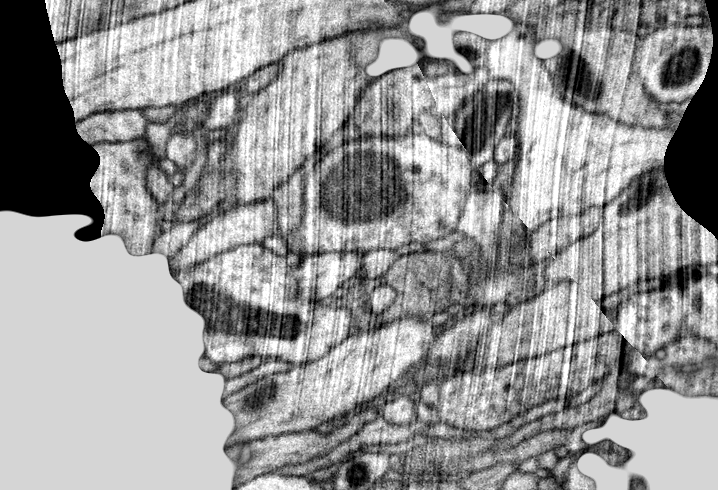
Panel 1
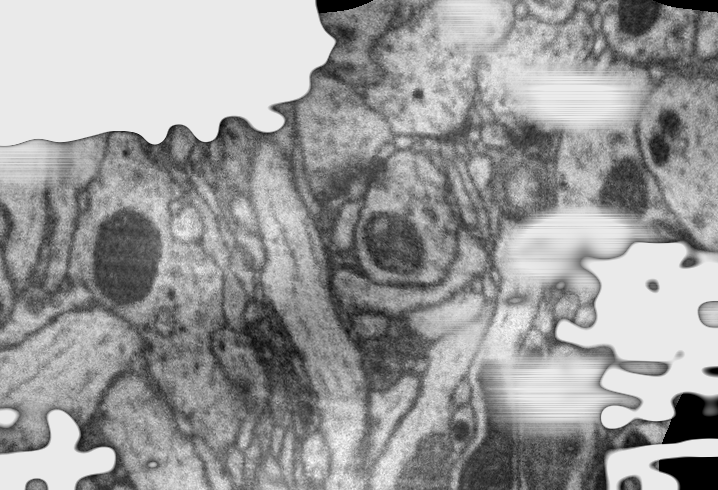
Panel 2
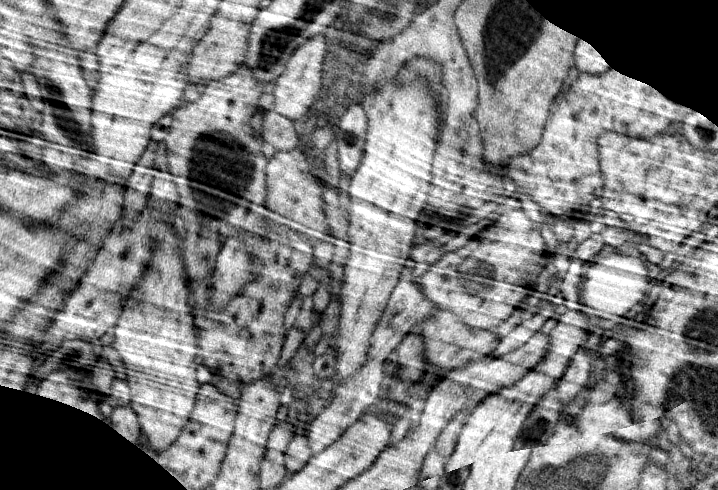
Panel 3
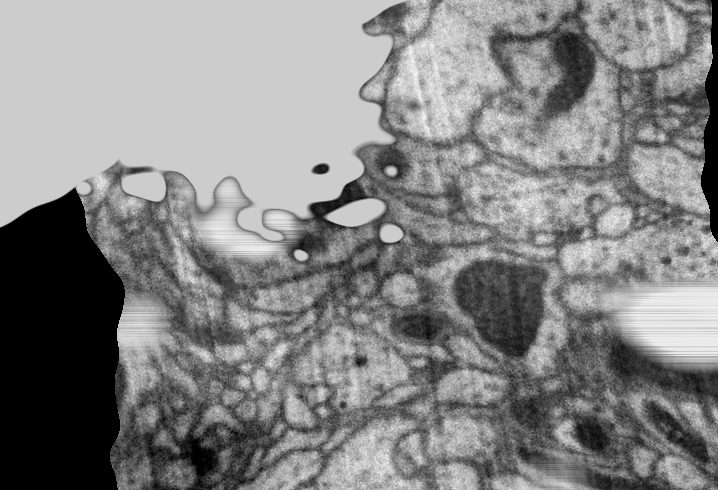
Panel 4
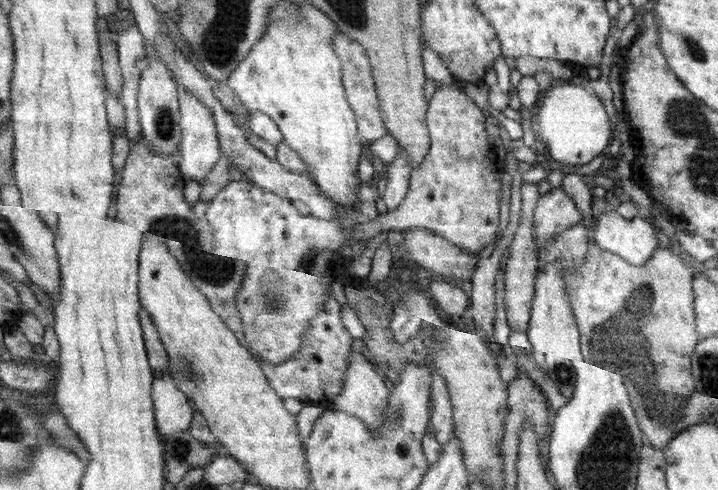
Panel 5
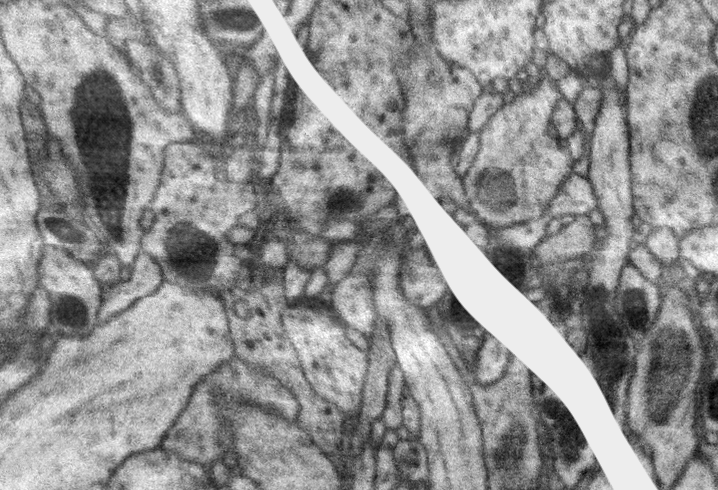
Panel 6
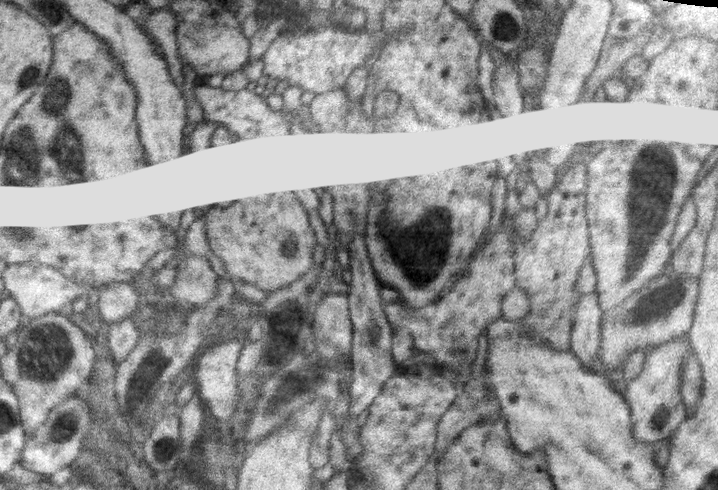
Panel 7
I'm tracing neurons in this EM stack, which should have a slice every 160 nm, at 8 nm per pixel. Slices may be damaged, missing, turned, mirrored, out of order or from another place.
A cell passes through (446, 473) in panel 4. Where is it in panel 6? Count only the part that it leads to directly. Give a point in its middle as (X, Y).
(663, 245)

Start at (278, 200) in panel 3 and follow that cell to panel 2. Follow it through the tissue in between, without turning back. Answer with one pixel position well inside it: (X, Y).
(188, 227)

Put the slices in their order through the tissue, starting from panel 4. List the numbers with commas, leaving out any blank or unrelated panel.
4, 7, 6, 2, 3, 5, 1

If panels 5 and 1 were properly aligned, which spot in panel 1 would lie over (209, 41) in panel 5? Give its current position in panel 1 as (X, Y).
(581, 79)

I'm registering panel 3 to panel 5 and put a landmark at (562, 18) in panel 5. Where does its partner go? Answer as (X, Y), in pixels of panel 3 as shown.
(665, 199)

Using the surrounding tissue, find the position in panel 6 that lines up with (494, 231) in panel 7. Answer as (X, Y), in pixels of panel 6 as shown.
(265, 190)

